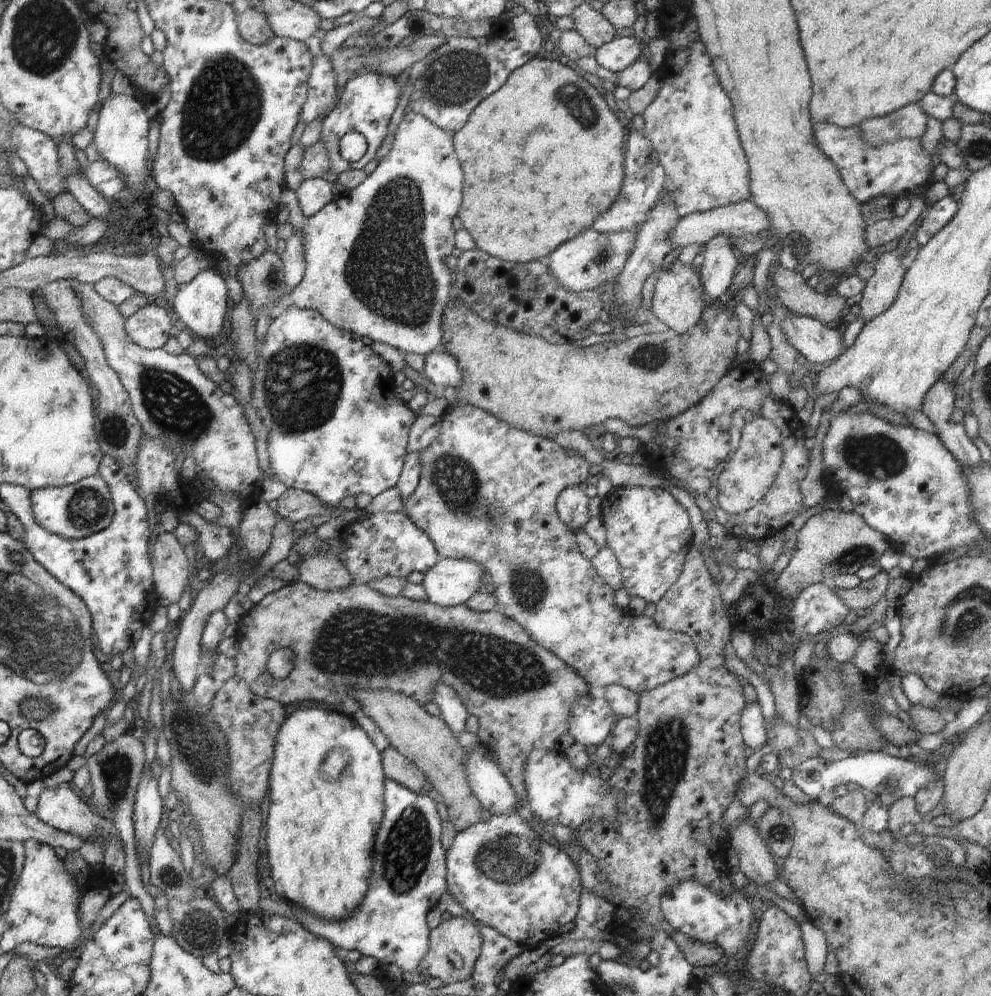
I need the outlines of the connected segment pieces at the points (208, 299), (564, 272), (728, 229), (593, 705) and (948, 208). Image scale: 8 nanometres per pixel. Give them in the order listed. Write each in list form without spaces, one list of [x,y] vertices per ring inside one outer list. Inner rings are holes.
[[[202,267],[200,274],[185,285],[179,285],[176,296],[168,296],[165,303],[175,310],[185,330],[191,330],[199,339],[208,340],[224,336],[227,329],[230,300],[225,278],[214,268]]]
[[[588,228],[549,254],[548,270],[554,280],[560,282],[570,292],[594,289],[602,291],[624,272],[624,266],[634,250],[636,235],[636,232],[626,232],[626,230],[601,233]]]
[[[744,200],[738,204],[729,204],[728,206],[713,208],[706,212],[693,212],[686,216],[680,217],[676,228],[670,232],[670,246],[674,248],[684,248],[688,244],[704,245],[714,236],[730,236],[741,238],[746,236],[766,235],[770,231],[770,218],[768,214],[758,208],[752,201]]]
[[[584,694],[572,702],[568,712],[568,730],[575,742],[584,746],[600,746],[610,736],[617,716],[608,700]]]
[[[946,196],[936,202],[928,210],[928,214],[924,216],[924,220],[918,229],[917,241],[920,246],[923,247],[936,232],[940,232],[940,229],[952,220],[956,212],[958,212],[958,201],[954,200],[952,196]]]

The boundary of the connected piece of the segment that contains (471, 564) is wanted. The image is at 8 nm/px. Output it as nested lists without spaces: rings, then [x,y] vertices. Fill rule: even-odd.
[[[442,558],[424,573],[421,583],[428,601],[442,607],[465,605],[484,590],[484,568],[476,560]]]

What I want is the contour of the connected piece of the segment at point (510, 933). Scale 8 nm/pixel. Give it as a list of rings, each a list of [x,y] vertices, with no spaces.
[[[512,810],[508,816],[506,814],[496,814],[491,816],[491,821],[481,820],[476,822],[474,826],[466,828],[462,832],[456,834],[452,846],[445,850],[446,853],[446,884],[448,885],[447,891],[456,897],[458,904],[466,910],[468,914],[480,924],[489,926],[498,931],[502,936],[510,938],[518,944],[522,944],[525,948],[534,949],[540,946],[542,942],[552,943],[556,939],[556,935],[564,933],[564,931],[572,926],[579,911],[580,895],[581,895],[581,878],[577,866],[572,859],[571,852],[562,846],[552,846],[548,842],[538,836],[534,832],[534,828],[530,827],[529,821],[522,818],[516,810]]]

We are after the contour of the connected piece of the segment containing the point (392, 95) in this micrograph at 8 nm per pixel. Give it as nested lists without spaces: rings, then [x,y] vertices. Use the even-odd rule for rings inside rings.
[[[364,72],[360,76],[352,77],[352,80],[345,84],[336,108],[322,119],[322,132],[320,140],[328,152],[328,164],[330,172],[343,173],[353,170],[363,169],[368,162],[375,158],[377,148],[380,148],[384,137],[388,133],[388,123],[394,110],[398,108],[398,101],[403,89],[403,80],[392,78],[391,76],[380,76],[372,72]],[[349,132],[359,132],[368,142],[368,150],[360,160],[356,162],[346,162],[340,156],[339,144],[344,134]]]

